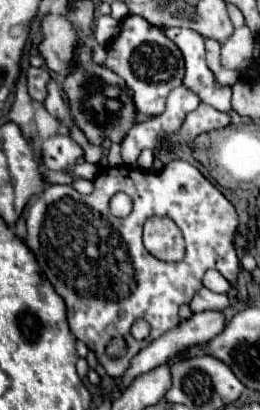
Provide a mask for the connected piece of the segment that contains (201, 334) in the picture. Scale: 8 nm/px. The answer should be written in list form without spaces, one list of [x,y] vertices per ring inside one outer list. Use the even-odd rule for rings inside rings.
[[[204,310],[204,312],[194,314],[190,320],[182,322],[178,328],[170,330],[168,334],[164,334],[156,342],[152,342],[152,346],[144,348],[132,360],[128,374],[124,374],[124,378],[120,378],[122,386],[128,386],[136,376],[140,376],[144,372],[158,368],[172,354],[176,354],[188,346],[212,340],[214,336],[218,336],[224,330],[224,326],[226,326],[226,316],[222,310]]]

